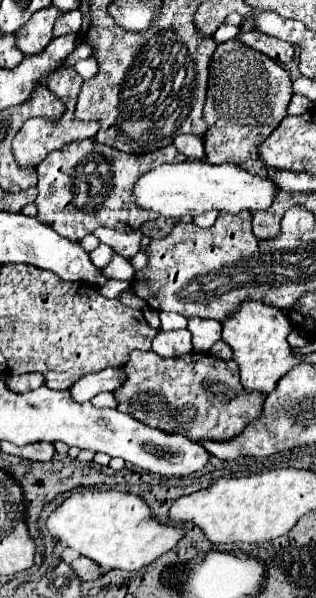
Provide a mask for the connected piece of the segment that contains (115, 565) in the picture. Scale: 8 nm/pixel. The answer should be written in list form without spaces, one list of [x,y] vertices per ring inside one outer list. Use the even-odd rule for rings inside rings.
[[[86,490],[74,492],[48,518],[48,532],[68,548],[94,560],[102,572],[140,570],[152,564],[164,552],[172,550],[186,534],[184,526],[162,524],[154,518],[150,506],[130,492]]]

